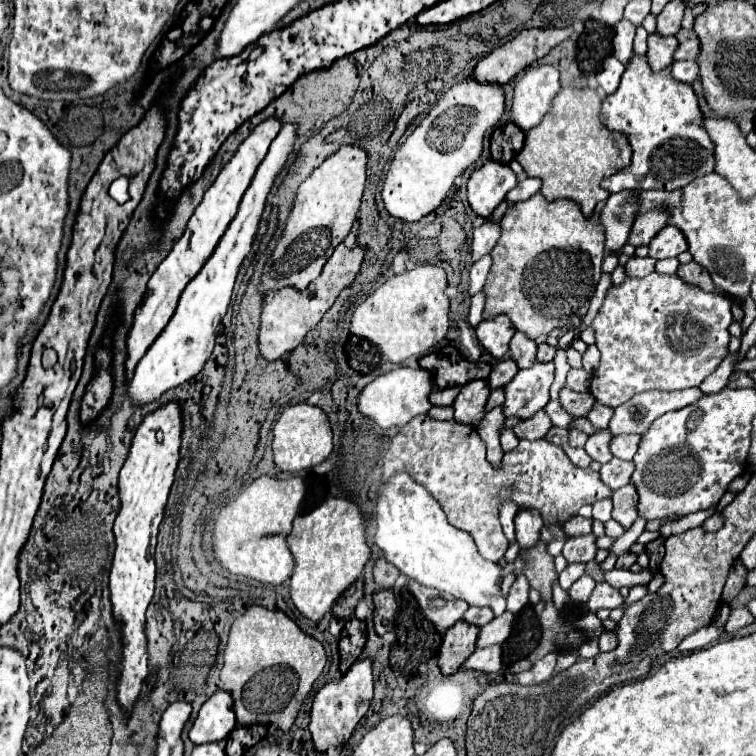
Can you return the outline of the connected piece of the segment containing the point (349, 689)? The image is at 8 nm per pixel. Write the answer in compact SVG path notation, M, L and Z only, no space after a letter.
M370 660L356 662L344 676L328 682L324 688L318 690L318 694L314 696L314 702L312 702L310 724L308 724L314 750L324 754L328 748L342 746L348 742L356 724L362 720L362 716L370 708L372 690L374 690L374 682L372 682L372 662Z

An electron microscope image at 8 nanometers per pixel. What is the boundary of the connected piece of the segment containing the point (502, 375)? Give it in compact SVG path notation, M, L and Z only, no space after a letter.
M508 358L508 360L500 360L500 362L496 362L496 364L492 366L492 372L490 372L490 376L486 378L486 384L488 384L490 390L502 388L502 386L506 386L506 384L514 378L516 372L518 372L518 368L516 368L516 364L514 364L510 358Z

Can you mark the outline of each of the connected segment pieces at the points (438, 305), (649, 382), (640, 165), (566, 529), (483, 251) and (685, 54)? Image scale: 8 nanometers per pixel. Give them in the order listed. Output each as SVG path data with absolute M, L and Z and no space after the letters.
M424 264L424 266L416 266L414 270L406 270L402 274L396 274L392 278L388 278L378 290L374 290L374 294L370 294L352 314L352 322L350 322L350 332L370 340L372 344L376 344L376 348L380 350L382 356L386 356L388 360L392 360L394 364L410 358L410 356L424 356L432 346L436 346L448 332L450 320L448 320L448 296L446 296L446 272L438 266L432 264Z
M652 272L646 278L626 278L622 286L612 286L608 290L604 304L592 322L600 364L592 372L590 394L596 402L616 408L644 390L684 390L698 386L726 358L730 324L730 302L718 292L708 294L696 286L690 288L676 274L662 276Z
M634 56L628 62L618 90L602 102L602 124L620 132L632 146L632 162L602 182L610 194L620 190L676 190L698 176L714 172L714 144L700 126L702 112L698 98L688 84L680 84L670 76L670 68L652 72L646 56Z
M572 516L564 526L562 532L566 534L566 538L574 538L574 536L584 536L592 532L592 520L586 520L582 516Z
M486 222L472 230L470 238L470 250L472 250L472 262L478 262L482 256L486 256L494 244L500 238L500 226L498 222Z
M694 36L694 38L688 38L686 42L682 42L678 46L678 50L674 52L674 60L696 60L698 52L700 52L700 42Z

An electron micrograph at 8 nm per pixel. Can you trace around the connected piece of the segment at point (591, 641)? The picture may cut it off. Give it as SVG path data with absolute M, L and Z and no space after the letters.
M588 638L580 648L578 648L578 654L580 658L594 658L598 654L598 640L596 638Z

